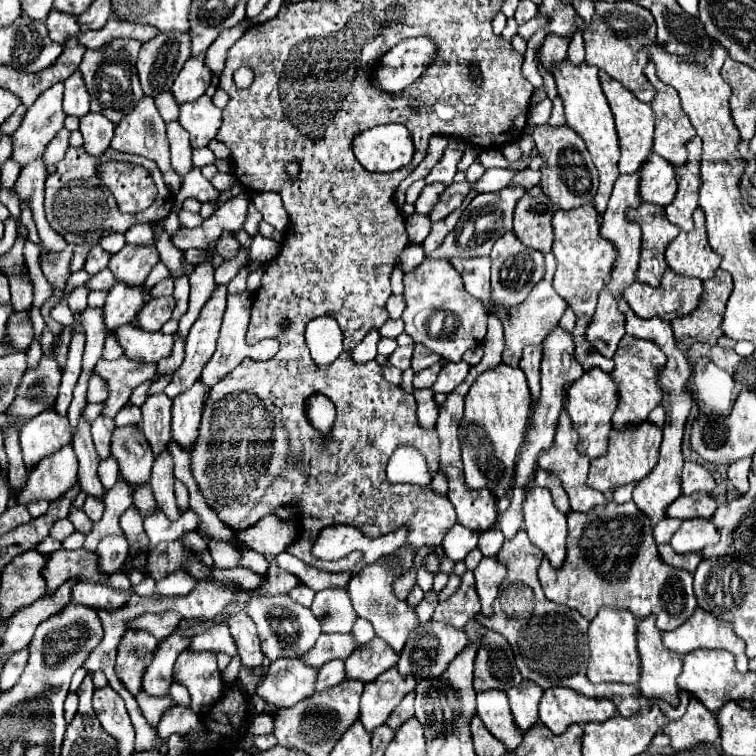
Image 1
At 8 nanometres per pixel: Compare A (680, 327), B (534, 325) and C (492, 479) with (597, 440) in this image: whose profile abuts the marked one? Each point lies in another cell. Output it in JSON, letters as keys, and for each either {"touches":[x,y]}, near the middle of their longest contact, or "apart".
{"A":"apart","B":"apart","C":"apart"}

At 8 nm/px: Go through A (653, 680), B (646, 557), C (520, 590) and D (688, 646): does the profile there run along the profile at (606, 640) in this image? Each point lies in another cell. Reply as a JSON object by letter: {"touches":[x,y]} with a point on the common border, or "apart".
{"A":{"touches":[637,651]},"B":{"touches":[614,606]},"C":{"touches":[585,658]},"D":"apart"}

